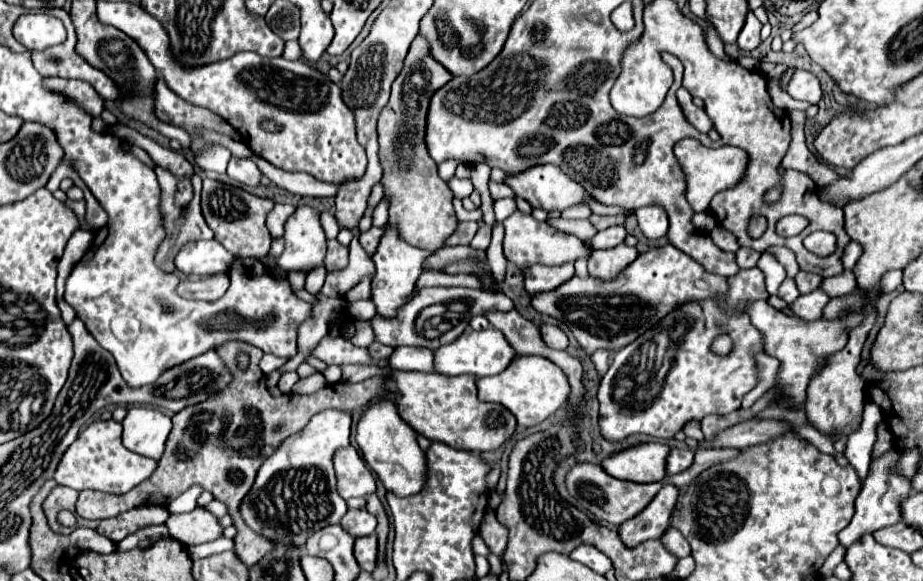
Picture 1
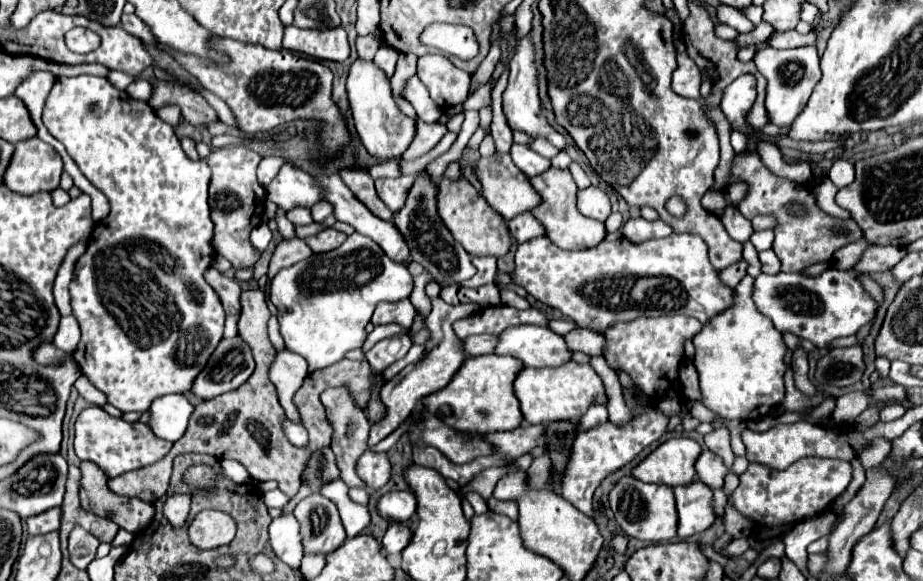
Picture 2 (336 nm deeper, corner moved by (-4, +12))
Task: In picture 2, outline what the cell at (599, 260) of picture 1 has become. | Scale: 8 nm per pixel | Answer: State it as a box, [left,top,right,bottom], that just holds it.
[531,167,607,251]

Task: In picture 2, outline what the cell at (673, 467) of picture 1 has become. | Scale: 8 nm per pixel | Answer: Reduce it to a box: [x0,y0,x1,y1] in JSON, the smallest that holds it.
[695,449,727,489]

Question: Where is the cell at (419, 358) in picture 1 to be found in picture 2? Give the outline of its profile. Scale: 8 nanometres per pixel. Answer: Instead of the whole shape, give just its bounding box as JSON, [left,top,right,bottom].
[461,335,495,357]

